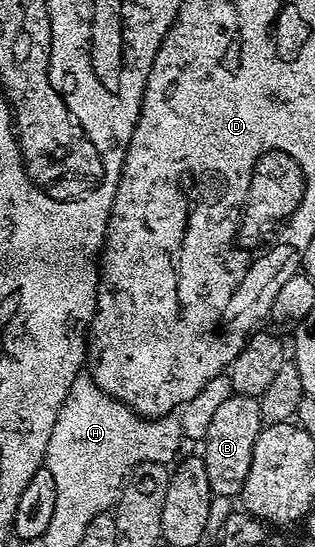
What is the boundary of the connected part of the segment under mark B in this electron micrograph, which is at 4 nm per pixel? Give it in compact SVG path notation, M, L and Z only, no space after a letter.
M231 394L219 405L201 441L201 457L206 467L207 482L212 495L233 498L241 490L250 469L254 443L262 430L260 401L253 396Z

